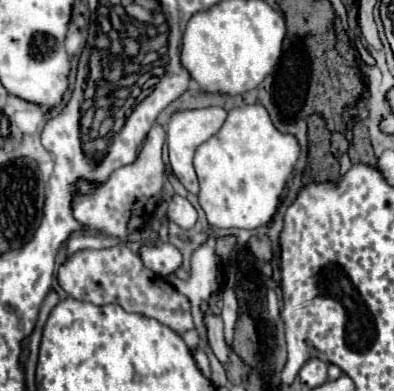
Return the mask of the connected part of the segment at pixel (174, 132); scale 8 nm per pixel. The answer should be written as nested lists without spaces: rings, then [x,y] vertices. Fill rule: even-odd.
[[[207,107],[207,109],[193,109],[193,111],[179,111],[171,117],[167,125],[167,147],[169,147],[169,161],[177,175],[177,179],[187,187],[189,193],[199,191],[199,179],[193,167],[193,155],[201,143],[205,143],[209,137],[213,137],[221,125],[225,123],[227,111],[221,107]]]

